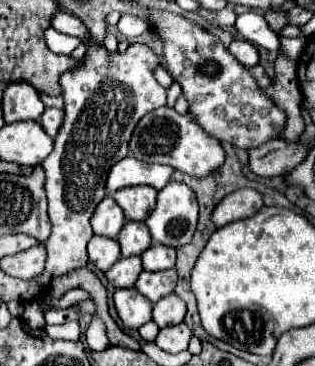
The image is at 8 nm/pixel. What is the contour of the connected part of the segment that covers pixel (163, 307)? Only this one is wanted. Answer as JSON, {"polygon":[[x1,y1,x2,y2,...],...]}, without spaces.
{"polygon":[[168,294,166,298,158,300,152,310,152,320,160,328,180,324,184,320,184,316,186,316,186,304,176,294]]}

